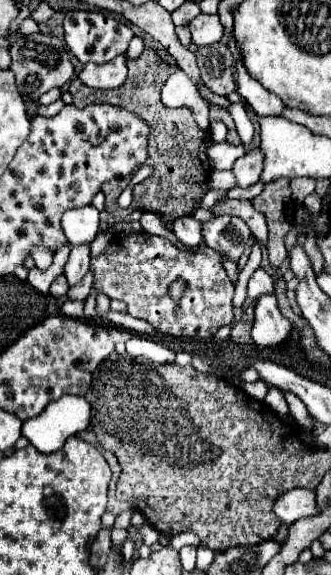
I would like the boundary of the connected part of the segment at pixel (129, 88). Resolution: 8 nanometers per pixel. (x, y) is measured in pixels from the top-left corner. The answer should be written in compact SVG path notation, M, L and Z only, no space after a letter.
M145 49L143 55L129 63L129 75L119 89L113 91L93 91L87 87L75 87L75 79L69 85L73 95L73 105L83 109L91 103L107 103L129 109L133 115L143 119L149 125L149 147L147 147L147 165L153 167L153 173L133 189L131 211L149 211L163 217L165 225L171 229L173 221L181 215L191 215L195 199L203 197L205 179L211 173L209 161L203 161L203 149L213 141L207 137L207 131L201 131L191 117L189 109L169 109L161 103L161 87L167 77L175 71L173 65L165 63L153 49Z

